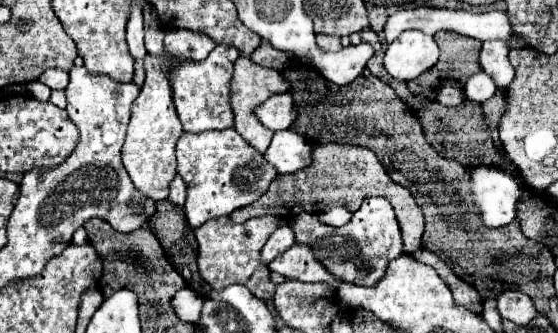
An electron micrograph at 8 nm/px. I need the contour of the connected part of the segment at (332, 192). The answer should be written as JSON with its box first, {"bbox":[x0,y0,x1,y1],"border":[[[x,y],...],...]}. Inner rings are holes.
{"bbox":[230,145,424,253],"border":[[[316,145],[314,149],[314,163],[298,173],[280,175],[262,199],[252,203],[250,207],[242,207],[230,215],[234,223],[244,223],[250,217],[264,217],[274,215],[282,217],[286,221],[294,219],[300,213],[322,213],[328,207],[346,207],[350,213],[356,213],[364,199],[368,197],[384,197],[392,203],[396,211],[396,219],[400,223],[402,239],[404,239],[404,253],[414,253],[418,247],[422,247],[422,233],[424,233],[424,215],[420,207],[416,205],[416,199],[410,195],[408,187],[392,183],[388,173],[384,171],[378,157],[358,145]]]}

